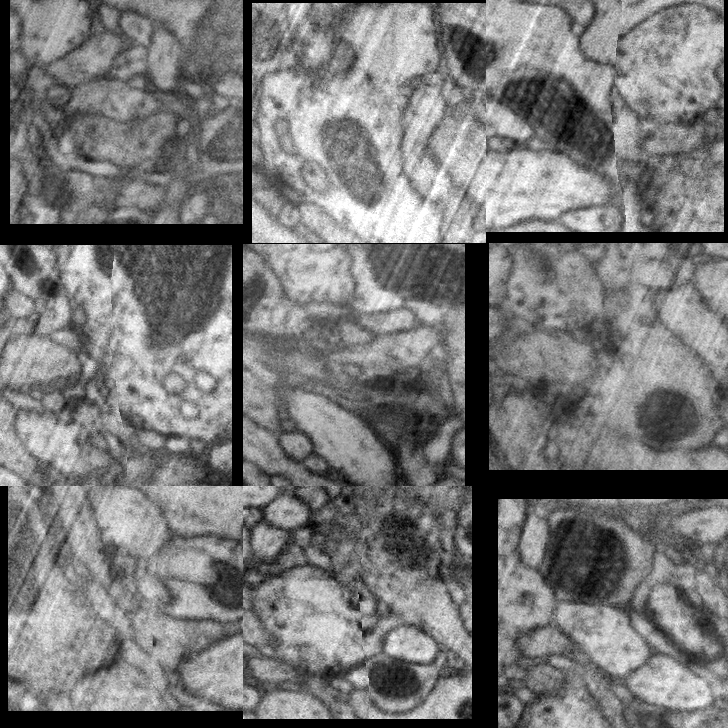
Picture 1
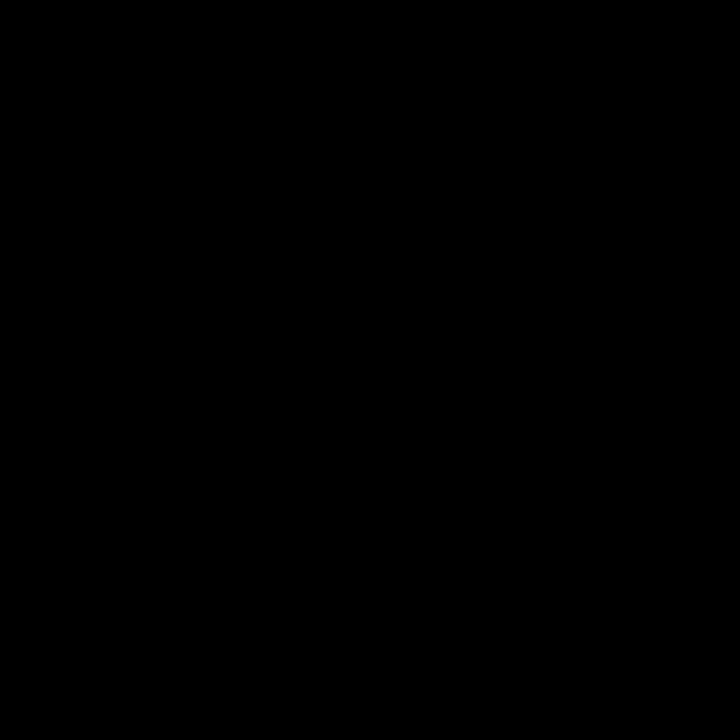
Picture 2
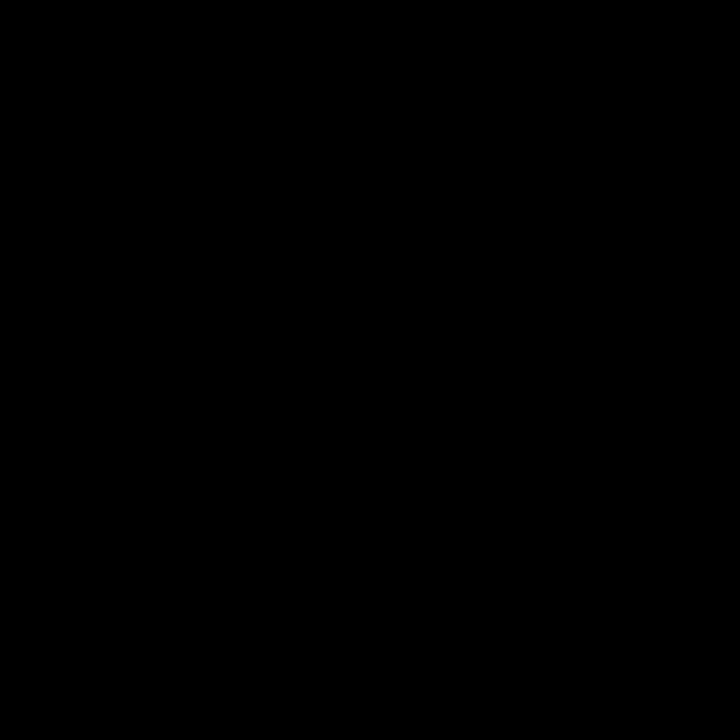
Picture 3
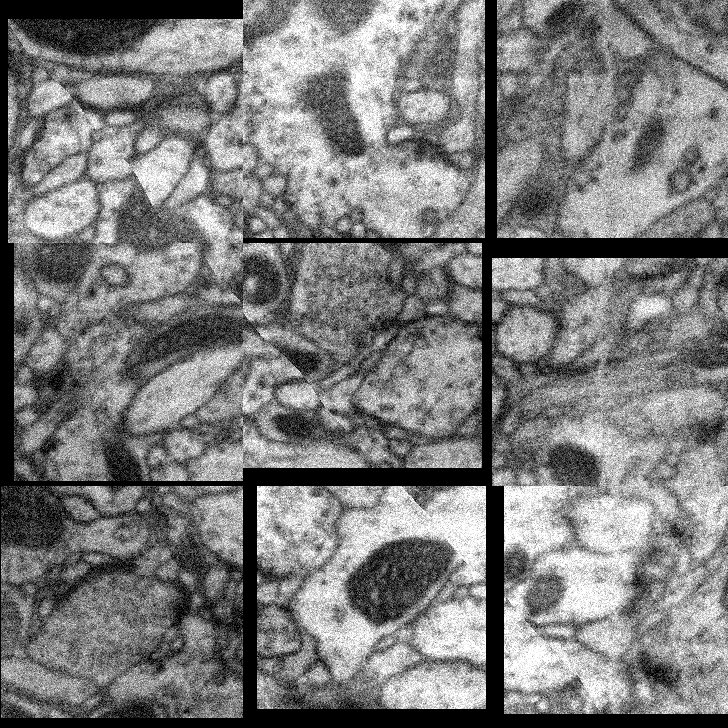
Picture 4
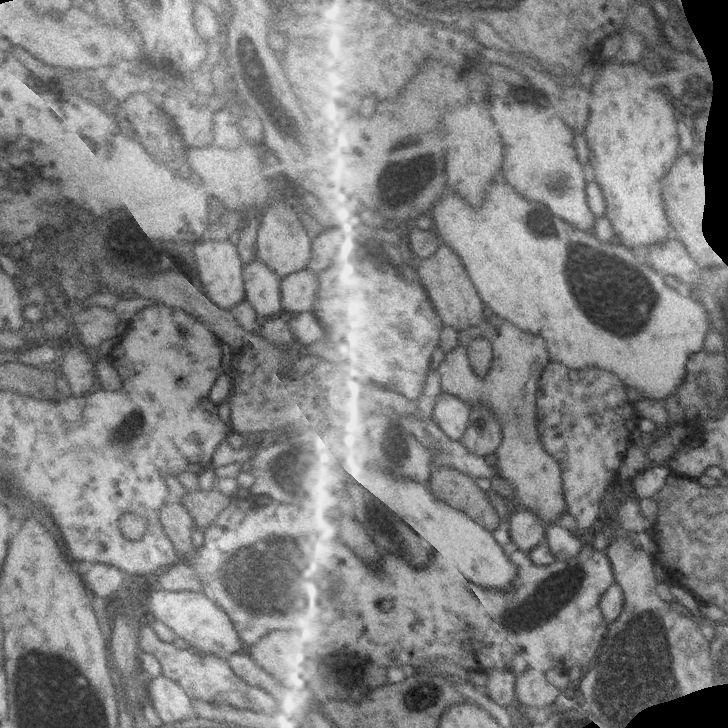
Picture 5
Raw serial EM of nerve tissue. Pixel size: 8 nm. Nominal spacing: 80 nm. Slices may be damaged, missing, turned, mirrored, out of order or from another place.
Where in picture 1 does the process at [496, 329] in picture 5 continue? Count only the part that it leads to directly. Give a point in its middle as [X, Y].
[56, 21]

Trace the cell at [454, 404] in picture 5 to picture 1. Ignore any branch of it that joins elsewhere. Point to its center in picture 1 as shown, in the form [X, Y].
[412, 644]

